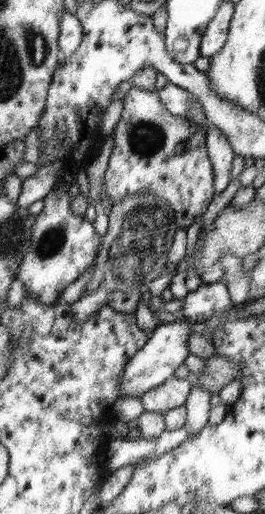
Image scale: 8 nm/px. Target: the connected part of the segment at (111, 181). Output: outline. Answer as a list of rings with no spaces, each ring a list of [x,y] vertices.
[[[136,86],[125,95],[121,119],[113,130],[113,150],[109,158],[109,167],[105,172],[105,195],[111,202],[119,203],[139,193],[151,193],[155,197],[164,198],[174,210],[175,224],[178,228],[188,228],[205,211],[213,200],[213,165],[209,161],[205,136],[199,128],[184,117],[173,116],[167,112],[159,98],[157,90],[141,90]]]

